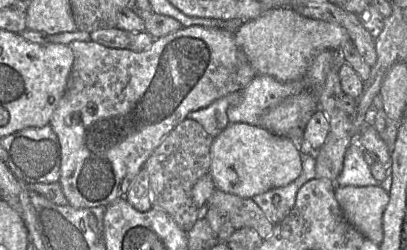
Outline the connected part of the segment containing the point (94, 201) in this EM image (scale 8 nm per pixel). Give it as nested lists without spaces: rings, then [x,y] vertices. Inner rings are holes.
[[[190,26],[172,32],[166,36],[154,39],[152,45],[143,51],[132,51],[103,46],[94,41],[72,41],[68,44],[74,54],[74,61],[68,76],[63,97],[55,109],[49,125],[56,133],[61,145],[61,173],[59,183],[68,201],[74,208],[91,208],[107,206],[125,197],[137,174],[145,162],[160,145],[169,132],[189,113],[209,106],[212,102],[238,90],[243,90],[257,76],[244,52],[237,46],[234,34],[217,27]]]

